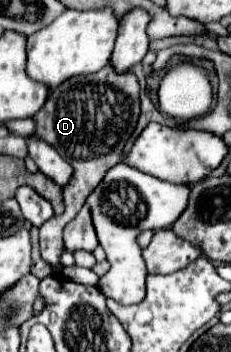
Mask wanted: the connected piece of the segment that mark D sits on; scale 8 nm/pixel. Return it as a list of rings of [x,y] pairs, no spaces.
[[[106,65],[98,73],[66,79],[66,83],[62,83],[48,95],[38,115],[32,117],[36,123],[34,135],[50,143],[74,167],[74,175],[70,183],[66,185],[66,189],[62,189],[66,211],[62,215],[54,215],[50,221],[46,221],[40,227],[42,257],[50,265],[54,265],[56,273],[62,273],[62,265],[60,265],[60,255],[64,249],[62,229],[78,215],[86,197],[98,187],[106,171],[120,161],[122,149],[130,139],[140,115],[138,95],[140,95],[140,87],[134,73],[126,71],[118,75],[112,67]]]

